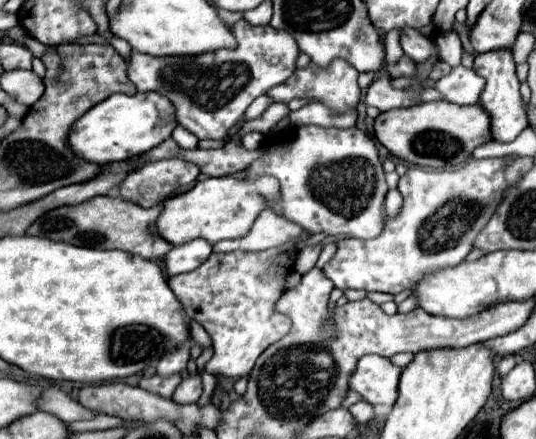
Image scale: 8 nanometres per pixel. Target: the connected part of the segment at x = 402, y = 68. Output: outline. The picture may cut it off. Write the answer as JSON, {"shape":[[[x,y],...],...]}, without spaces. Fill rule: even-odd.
{"shape":[[[404,55],[396,65],[386,65],[386,69],[392,77],[412,77],[416,73],[416,63]]]}

